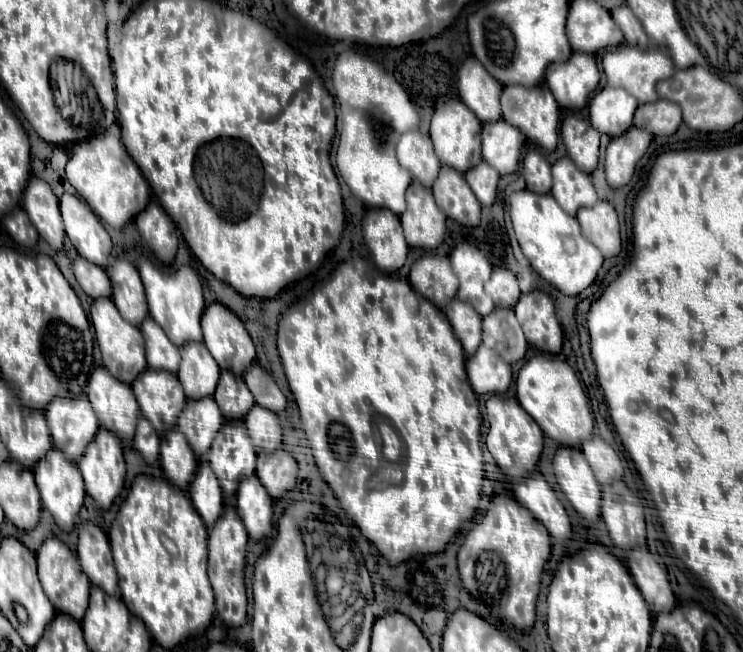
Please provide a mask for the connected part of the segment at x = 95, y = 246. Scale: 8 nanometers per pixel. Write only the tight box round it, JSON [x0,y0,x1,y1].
[60,193,112,267]

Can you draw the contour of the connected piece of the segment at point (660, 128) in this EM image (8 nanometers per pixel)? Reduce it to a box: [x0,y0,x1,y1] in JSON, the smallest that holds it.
[634,99,682,137]

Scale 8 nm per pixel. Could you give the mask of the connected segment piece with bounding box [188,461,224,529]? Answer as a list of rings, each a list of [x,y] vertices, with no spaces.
[[[200,461],[196,477],[188,487],[188,495],[192,499],[194,509],[202,517],[204,525],[212,529],[212,525],[216,523],[216,517],[220,517],[224,509],[224,503],[222,503],[222,491],[216,481],[216,475],[212,473],[206,461]]]

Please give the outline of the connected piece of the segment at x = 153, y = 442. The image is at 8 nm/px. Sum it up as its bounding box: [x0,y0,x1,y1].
[134,417,160,465]

